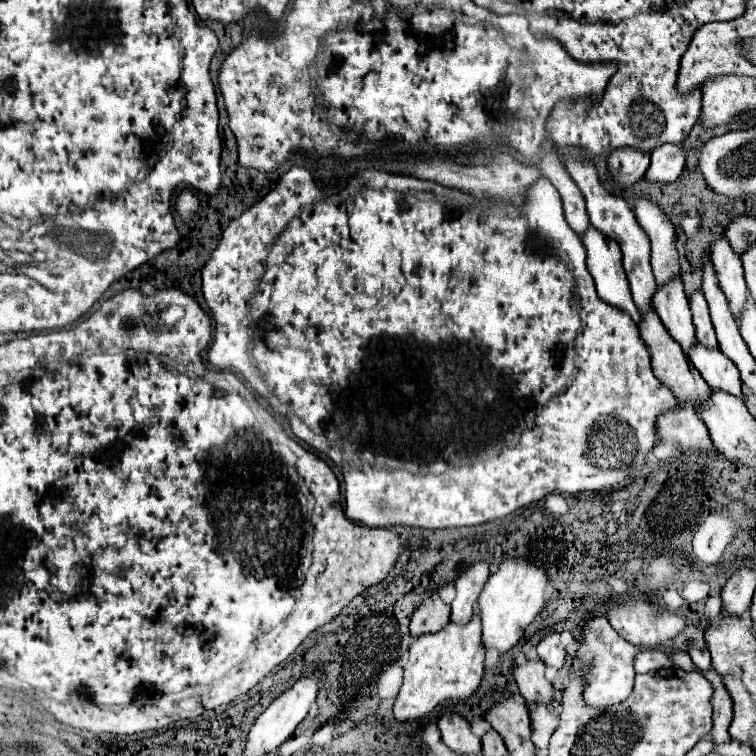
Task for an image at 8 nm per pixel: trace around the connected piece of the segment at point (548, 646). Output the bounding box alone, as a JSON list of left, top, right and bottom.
[538,632,564,670]

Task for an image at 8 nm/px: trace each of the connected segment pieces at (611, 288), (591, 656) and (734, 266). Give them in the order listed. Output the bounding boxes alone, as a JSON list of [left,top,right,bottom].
[[582,228,640,324],[578,616,640,708],[710,236,748,320]]

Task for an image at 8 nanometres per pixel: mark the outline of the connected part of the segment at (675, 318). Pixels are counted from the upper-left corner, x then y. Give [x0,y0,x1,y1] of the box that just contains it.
[654,284,696,354]

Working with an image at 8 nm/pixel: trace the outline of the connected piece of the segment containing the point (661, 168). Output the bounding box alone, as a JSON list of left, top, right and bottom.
[646,144,684,184]

